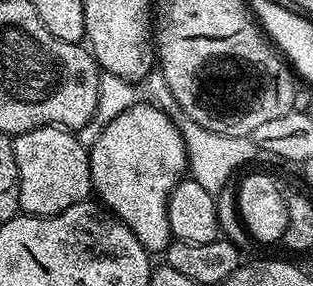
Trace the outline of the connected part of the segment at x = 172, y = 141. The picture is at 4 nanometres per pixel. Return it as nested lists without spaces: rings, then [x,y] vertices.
[[[136,101],[113,121],[102,124],[89,154],[91,185],[98,202],[133,232],[148,253],[166,252],[173,242],[169,197],[189,171],[180,124],[174,123],[161,108]]]

